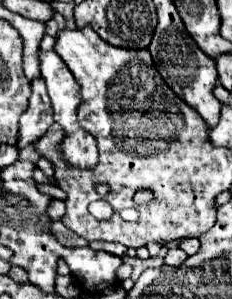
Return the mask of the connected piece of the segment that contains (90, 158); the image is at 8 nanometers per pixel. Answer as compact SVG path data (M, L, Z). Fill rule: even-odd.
M68 133L68 137L62 141L60 147L64 159L76 167L86 169L98 163L96 141L88 133Z

